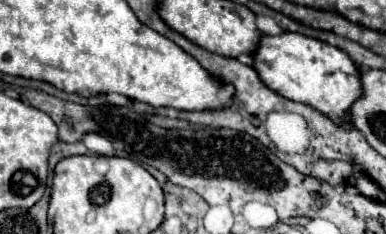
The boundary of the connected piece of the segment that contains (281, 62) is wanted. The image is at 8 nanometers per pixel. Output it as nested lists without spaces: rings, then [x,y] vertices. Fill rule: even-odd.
[[[282,32],[280,36],[264,34],[254,54],[254,68],[268,88],[288,100],[316,108],[332,118],[332,122],[348,122],[348,106],[360,98],[360,68],[350,56],[336,46],[298,32]]]

